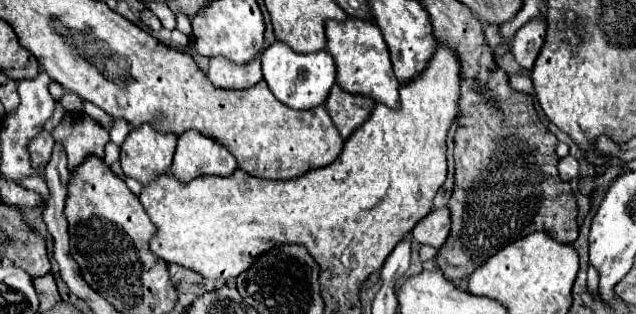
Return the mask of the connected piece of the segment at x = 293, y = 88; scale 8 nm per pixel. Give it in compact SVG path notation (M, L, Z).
M275 42L263 52L261 66L263 78L273 96L293 110L313 110L317 106L323 106L331 86L335 84L335 62L325 50L313 54L297 54L287 44Z

